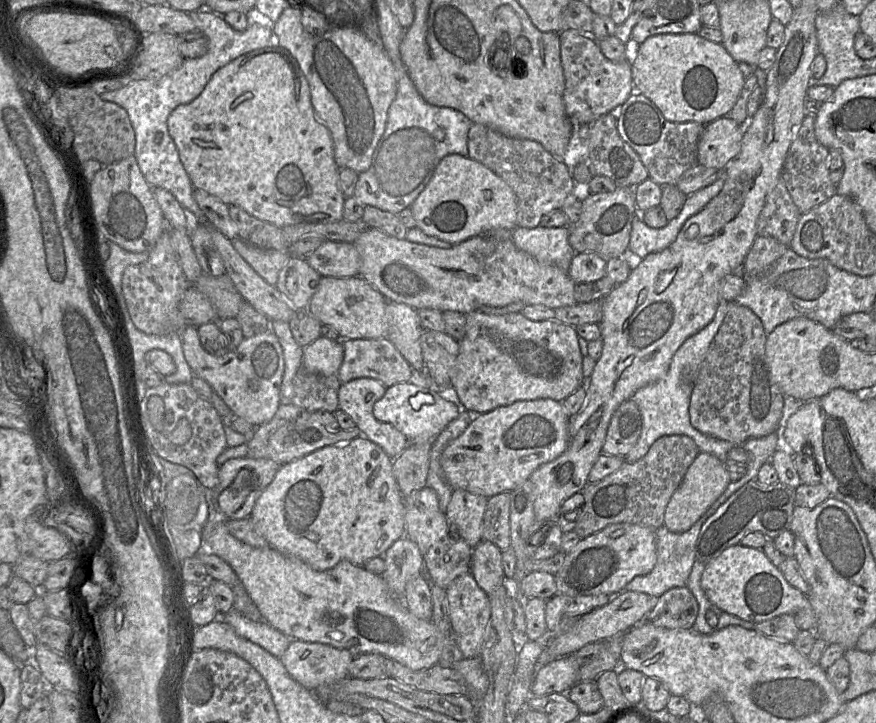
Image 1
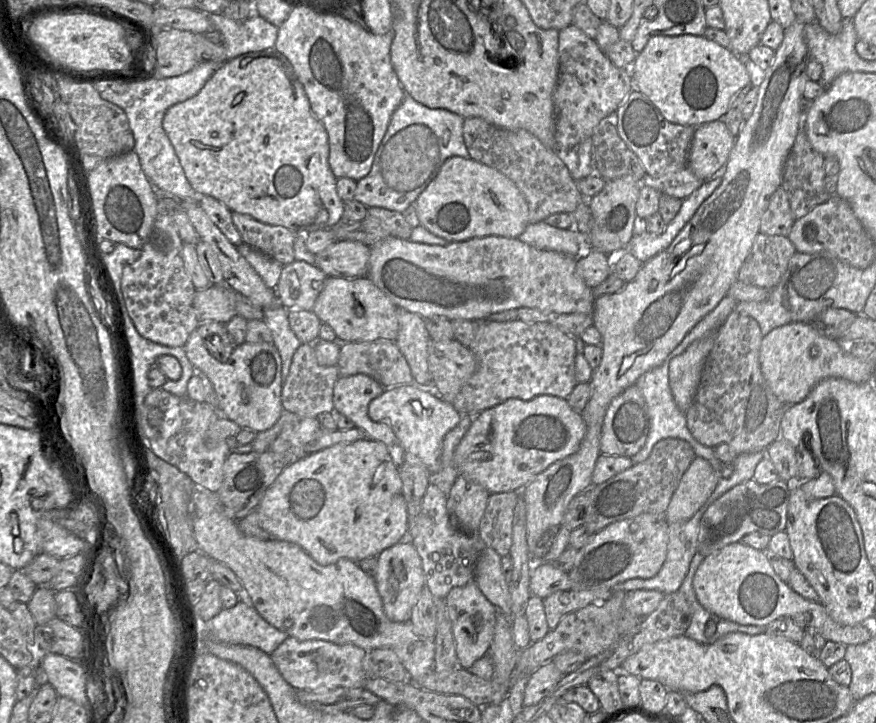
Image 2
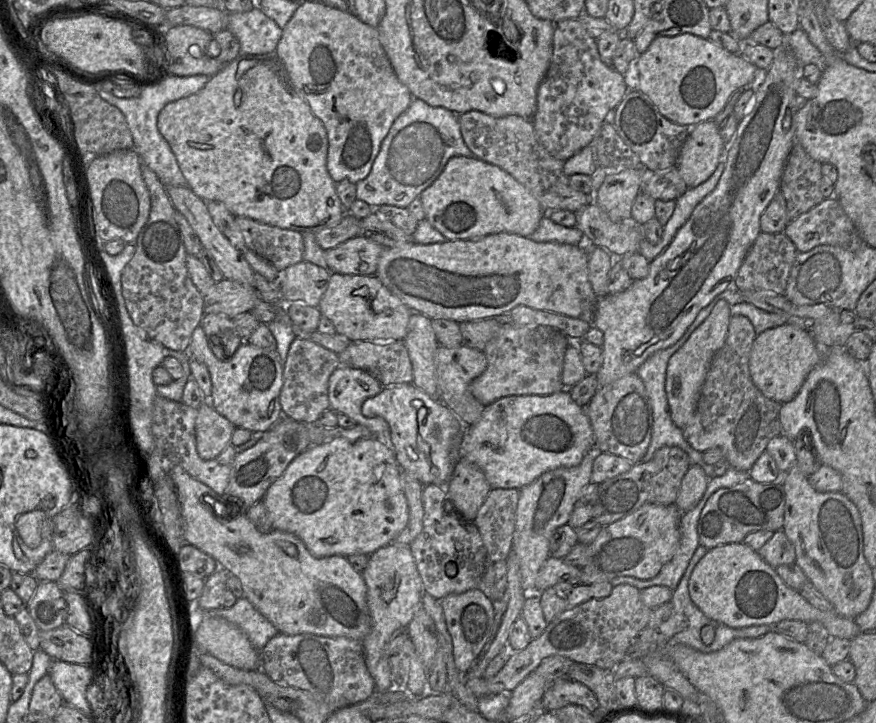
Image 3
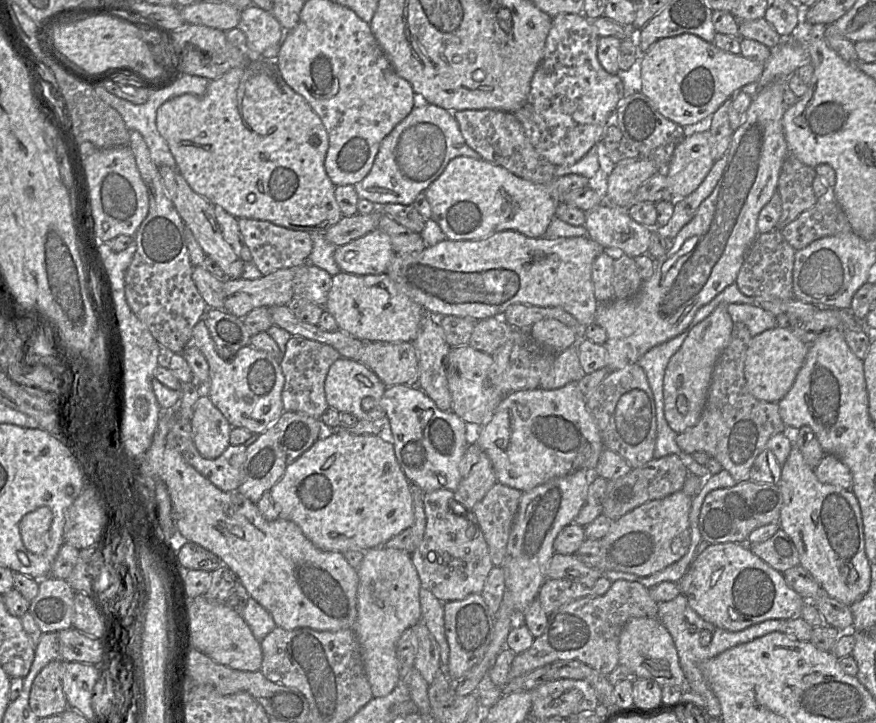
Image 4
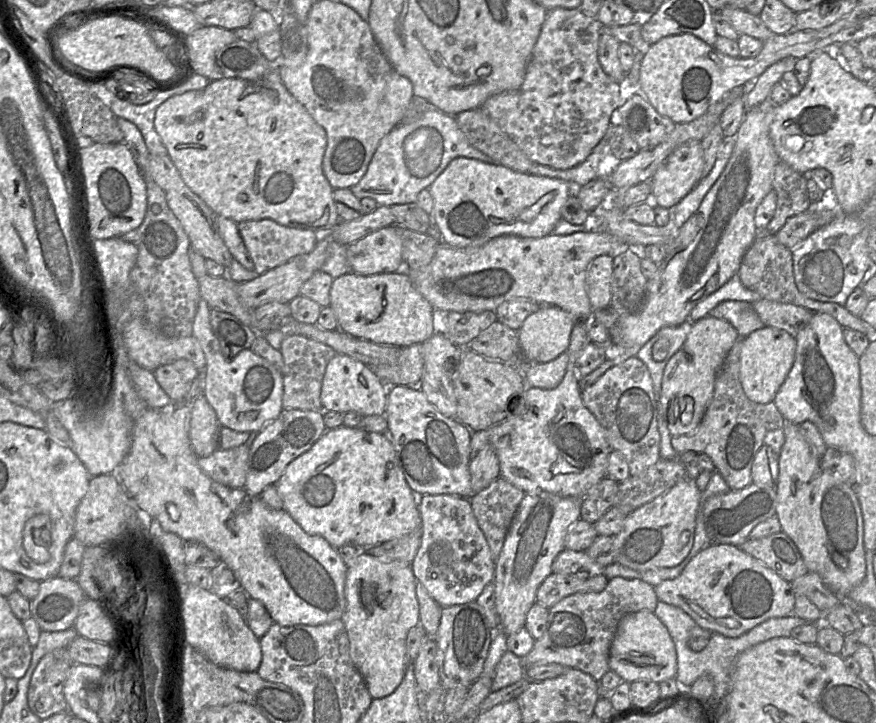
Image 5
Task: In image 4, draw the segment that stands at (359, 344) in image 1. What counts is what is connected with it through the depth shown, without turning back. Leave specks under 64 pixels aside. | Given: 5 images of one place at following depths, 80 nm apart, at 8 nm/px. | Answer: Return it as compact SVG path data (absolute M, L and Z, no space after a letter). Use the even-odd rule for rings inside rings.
M411 342L365 343L358 361L372 370L387 387L418 386L418 358Z

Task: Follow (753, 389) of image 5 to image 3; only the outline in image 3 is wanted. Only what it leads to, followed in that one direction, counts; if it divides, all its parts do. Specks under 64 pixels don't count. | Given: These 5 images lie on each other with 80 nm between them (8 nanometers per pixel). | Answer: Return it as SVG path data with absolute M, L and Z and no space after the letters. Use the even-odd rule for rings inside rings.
M785 323L756 336L750 353L750 376L765 397L783 404L795 398L806 377L822 357L823 348L816 345L807 331Z

